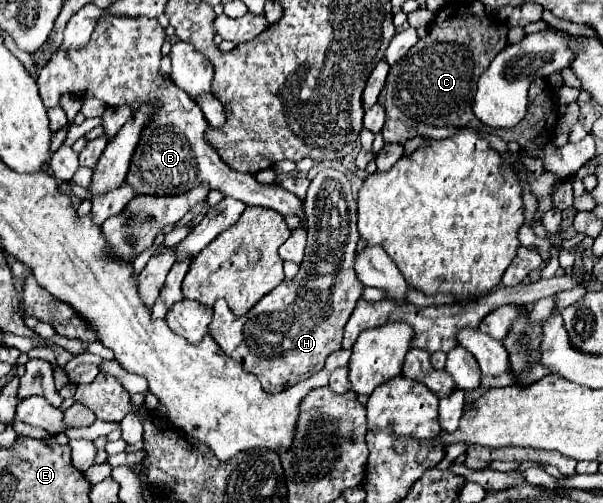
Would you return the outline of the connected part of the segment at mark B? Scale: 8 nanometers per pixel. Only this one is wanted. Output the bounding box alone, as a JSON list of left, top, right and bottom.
[38,16,306,228]

